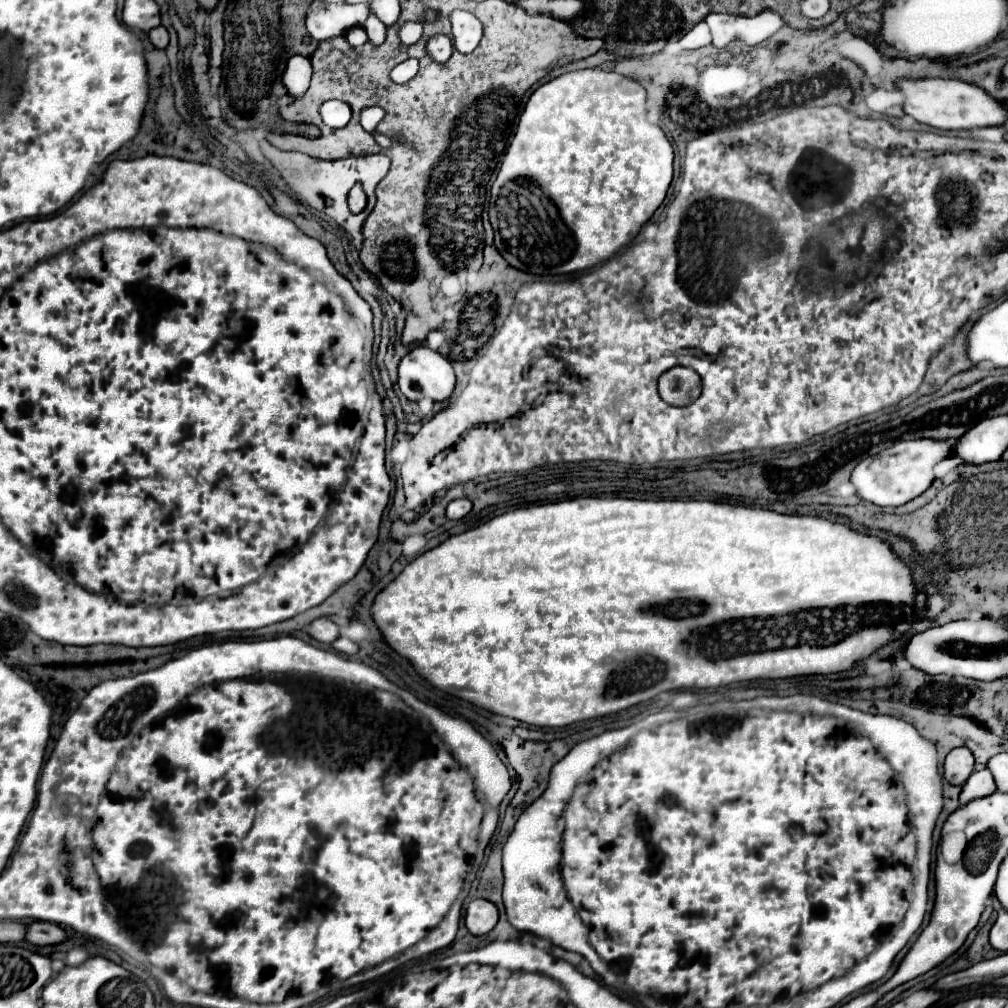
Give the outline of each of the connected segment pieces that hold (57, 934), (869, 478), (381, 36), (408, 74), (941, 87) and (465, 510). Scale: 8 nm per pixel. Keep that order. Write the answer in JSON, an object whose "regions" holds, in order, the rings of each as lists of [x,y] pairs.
{"regions":[[[[33,922],[29,924],[29,936],[27,940],[37,946],[47,946],[47,944],[59,944],[67,938],[67,932],[61,926],[55,924],[45,924],[45,922]]],[[[921,438],[921,440],[909,440],[909,442],[897,442],[895,452],[883,450],[877,456],[865,458],[857,464],[857,468],[851,474],[851,482],[857,488],[859,496],[867,502],[873,502],[875,506],[901,506],[919,494],[923,494],[935,480],[933,468],[953,458],[953,438],[945,440],[933,440],[933,438]]],[[[374,14],[369,16],[363,28],[367,33],[368,40],[373,45],[378,46],[385,41],[386,27]]],[[[409,58],[393,69],[393,81],[397,84],[404,84],[410,81],[418,72],[419,61]]],[[[899,78],[895,86],[903,92],[903,112],[913,116],[917,122],[939,130],[971,130],[983,126],[999,126],[1005,120],[1005,106],[993,100],[987,92],[973,84],[947,78]]],[[[457,498],[453,502],[449,502],[447,506],[447,518],[451,520],[461,520],[471,512],[471,502],[467,498]]]]}

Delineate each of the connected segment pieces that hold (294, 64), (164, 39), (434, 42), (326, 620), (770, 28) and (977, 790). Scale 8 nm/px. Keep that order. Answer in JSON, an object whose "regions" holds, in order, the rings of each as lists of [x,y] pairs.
{"regions":[[[[291,56],[287,60],[287,68],[283,72],[283,86],[287,88],[287,94],[293,98],[303,96],[307,92],[311,80],[311,64],[307,56]]],[[[157,26],[149,32],[149,38],[151,42],[155,44],[155,48],[165,48],[169,44],[169,32],[165,26]]],[[[443,34],[433,36],[433,38],[429,38],[429,42],[427,42],[427,52],[429,52],[429,56],[431,56],[433,60],[437,60],[437,62],[447,62],[449,56],[451,56],[451,40],[449,40],[447,36],[443,36]]],[[[321,616],[307,626],[307,634],[317,642],[331,644],[339,636],[339,628],[341,626],[337,622],[333,622],[331,616]]],[[[769,10],[759,12],[753,18],[733,16],[733,14],[709,14],[705,22],[711,28],[713,46],[717,48],[725,48],[735,38],[741,38],[749,46],[755,46],[785,26],[781,14],[769,12]]],[[[985,768],[981,772],[973,772],[969,776],[969,780],[963,784],[963,790],[961,790],[961,796],[959,796],[959,802],[961,806],[969,804],[971,800],[977,800],[977,798],[985,798],[989,794],[997,792],[997,784],[991,776],[991,772]]]]}

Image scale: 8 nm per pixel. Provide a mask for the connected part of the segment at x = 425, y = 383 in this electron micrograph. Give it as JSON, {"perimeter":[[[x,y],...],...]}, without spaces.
{"perimeter":[[[419,344],[399,362],[399,388],[413,402],[421,398],[443,402],[455,388],[453,366],[439,352]]]}

